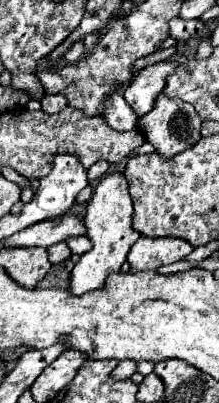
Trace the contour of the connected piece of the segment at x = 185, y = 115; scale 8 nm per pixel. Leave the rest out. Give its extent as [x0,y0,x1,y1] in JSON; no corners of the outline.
[137,91,201,157]

